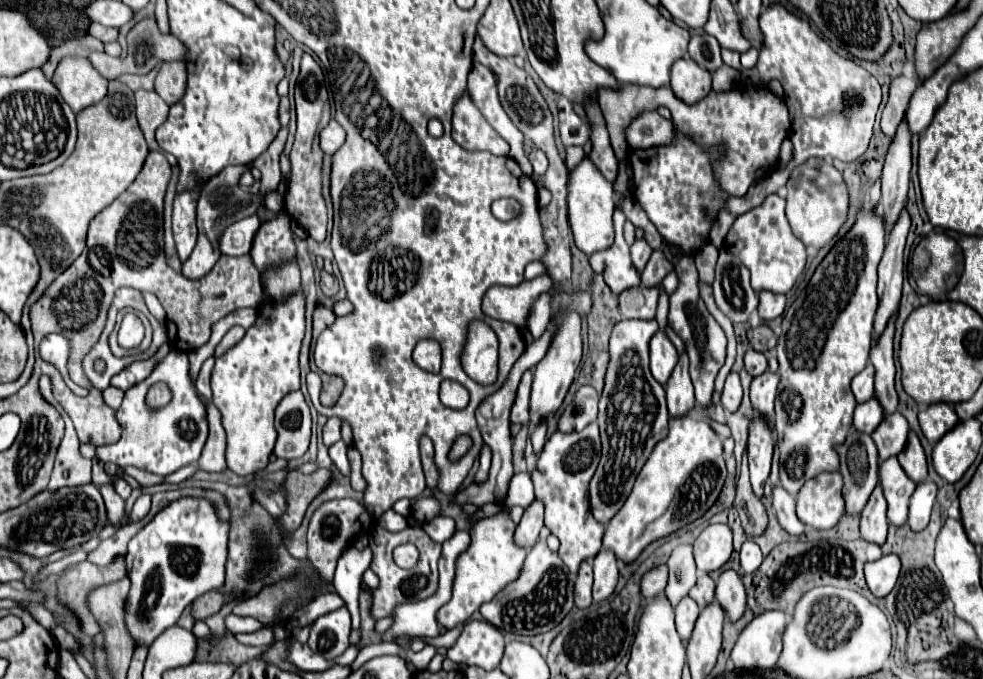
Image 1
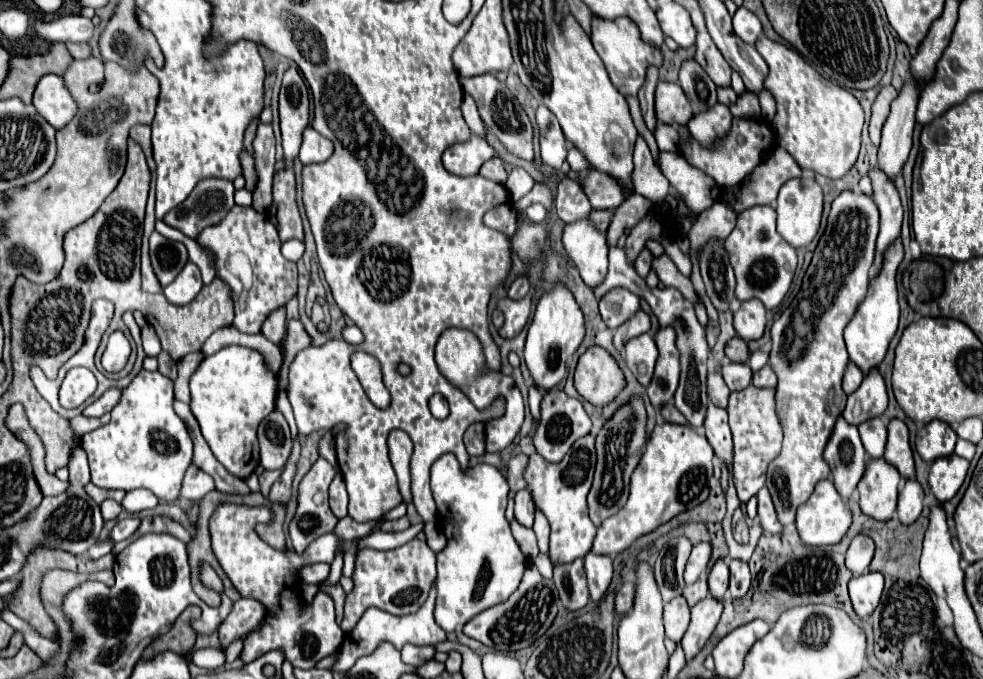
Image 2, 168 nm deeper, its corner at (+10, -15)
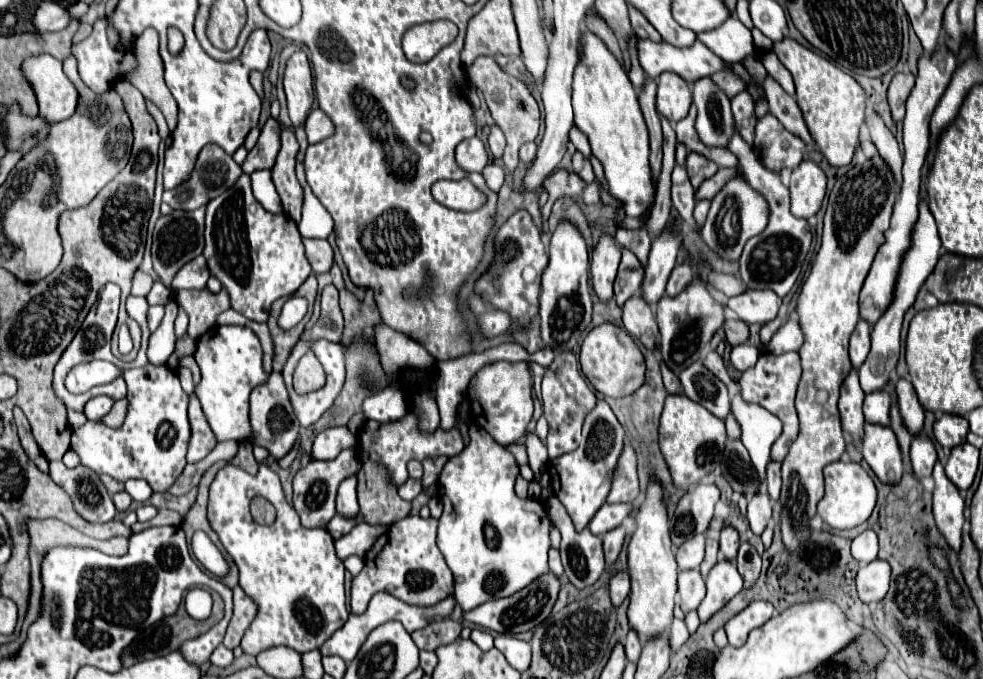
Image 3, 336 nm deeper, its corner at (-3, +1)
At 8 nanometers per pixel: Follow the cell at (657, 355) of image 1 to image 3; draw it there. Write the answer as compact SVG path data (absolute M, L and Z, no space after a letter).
M633 296L631 300L625 302L623 324L625 324L625 330L633 338L637 338L647 350L651 350L651 352L657 350L659 328L657 328L655 312L651 310L651 306L643 298Z

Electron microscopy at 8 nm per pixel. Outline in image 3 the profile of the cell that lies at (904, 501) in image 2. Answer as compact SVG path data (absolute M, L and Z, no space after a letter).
M923 436L913 438L909 458L911 458L913 476L915 476L917 480L923 480L923 478L931 476L933 464L937 462L937 452L935 452L933 442L931 442L929 438L923 438Z

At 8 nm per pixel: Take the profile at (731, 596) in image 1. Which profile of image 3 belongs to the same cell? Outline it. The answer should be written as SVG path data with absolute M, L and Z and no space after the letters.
M725 526L725 528L721 530L721 546L719 546L721 558L723 558L723 560L735 560L737 548L739 548L737 530L733 530L731 526Z

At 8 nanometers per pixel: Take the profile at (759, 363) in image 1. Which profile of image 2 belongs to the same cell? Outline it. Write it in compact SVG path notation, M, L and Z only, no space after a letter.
M726 362L722 366L722 378L726 386L734 392L740 388L748 388L748 384L752 382L752 370L744 362Z

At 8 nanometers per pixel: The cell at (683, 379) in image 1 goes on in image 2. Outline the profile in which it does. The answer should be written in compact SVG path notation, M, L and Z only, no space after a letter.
M672 326L660 328L654 334L654 340L658 346L658 360L656 360L656 370L646 392L650 402L656 408L660 408L668 400L672 400L676 392L678 376L680 376L680 352L676 348L676 332Z

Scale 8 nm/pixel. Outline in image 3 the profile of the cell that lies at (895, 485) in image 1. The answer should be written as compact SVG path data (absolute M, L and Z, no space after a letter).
M865 424L863 458L883 484L897 484L905 472L901 448L897 448L897 436L891 428Z

